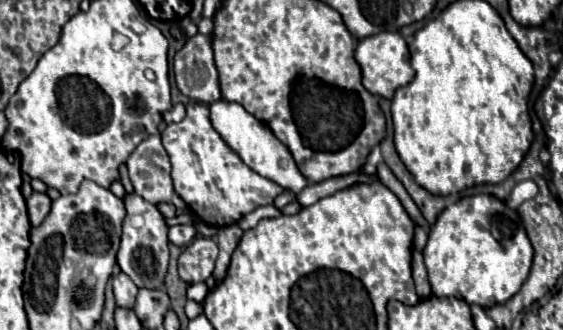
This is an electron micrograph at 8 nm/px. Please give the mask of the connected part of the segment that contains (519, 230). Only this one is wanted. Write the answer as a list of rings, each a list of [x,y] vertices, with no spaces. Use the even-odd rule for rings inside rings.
[[[482,194],[464,198],[438,216],[428,234],[424,264],[434,296],[454,296],[466,304],[492,308],[510,300],[528,278],[532,244],[520,216],[514,214],[506,202]]]

